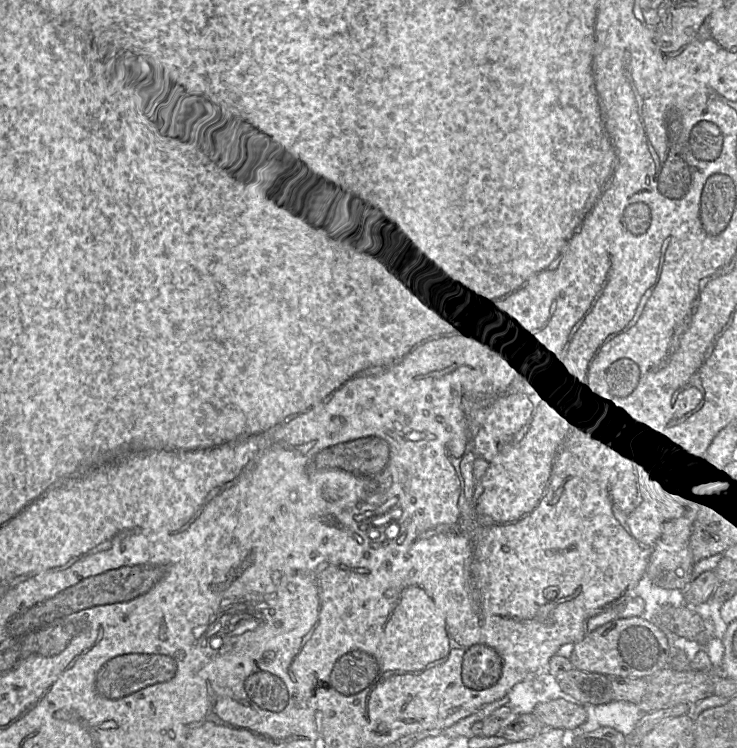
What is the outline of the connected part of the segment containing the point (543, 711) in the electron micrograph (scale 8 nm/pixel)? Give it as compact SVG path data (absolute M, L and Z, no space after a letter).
M564 698L539 703L532 713L542 722L544 728L560 728L565 731L575 730L587 718L582 704Z

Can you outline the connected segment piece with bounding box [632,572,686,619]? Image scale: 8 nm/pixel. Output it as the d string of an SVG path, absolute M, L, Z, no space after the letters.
M647 572L638 582L632 594L644 600L645 612L642 616L647 619L654 619L659 610L665 605L686 606L684 591L680 589L665 589L654 585Z

